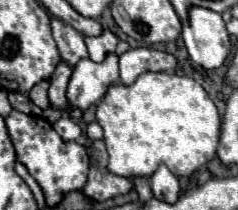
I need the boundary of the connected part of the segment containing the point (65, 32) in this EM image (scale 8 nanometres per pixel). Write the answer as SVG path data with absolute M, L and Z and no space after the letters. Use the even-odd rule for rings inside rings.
M53 18L51 20L51 30L53 30L53 38L55 38L57 48L59 48L61 62L65 62L69 66L75 66L79 60L87 58L85 40L71 24L67 24L59 18Z

